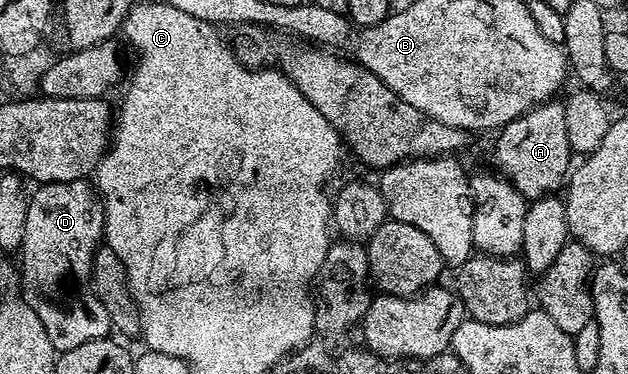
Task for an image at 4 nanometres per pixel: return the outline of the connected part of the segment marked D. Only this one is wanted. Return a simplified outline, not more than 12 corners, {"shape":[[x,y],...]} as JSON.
{"shape":[[40,185],[20,290],[61,354],[113,332],[92,289],[104,203]]}

